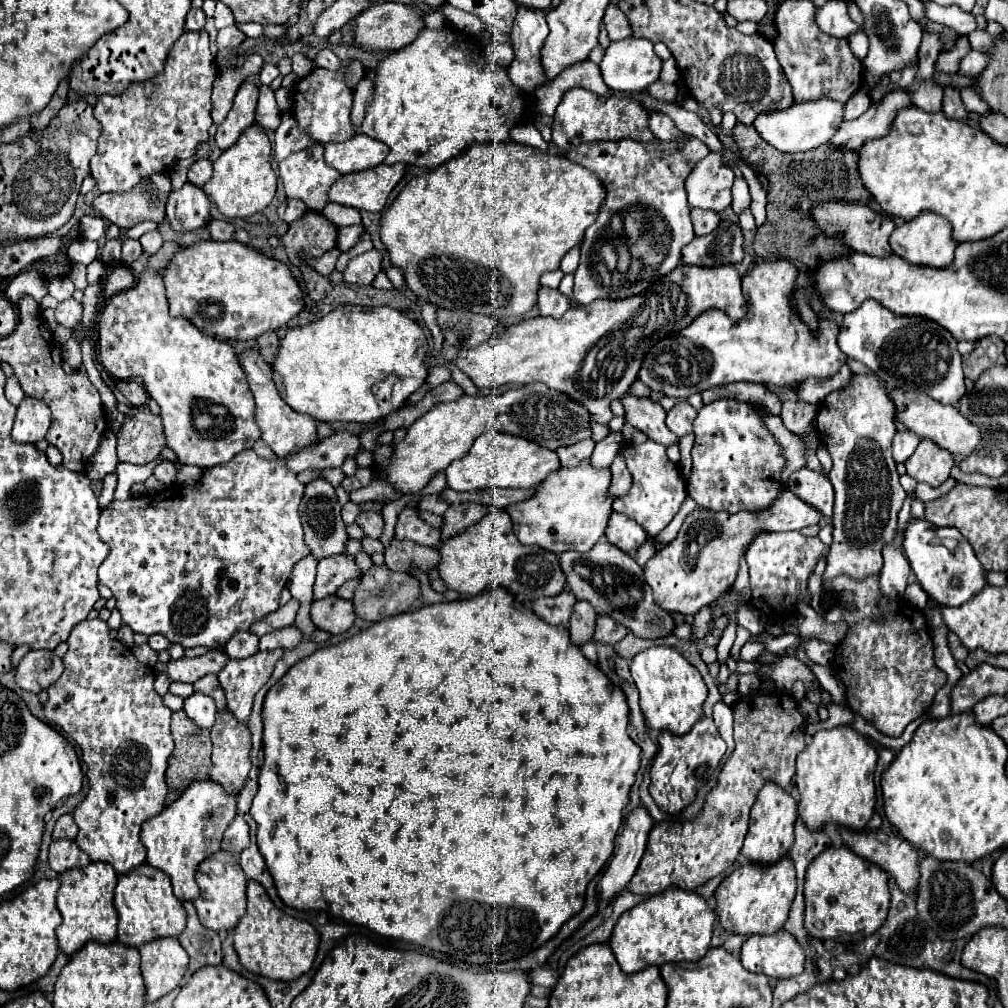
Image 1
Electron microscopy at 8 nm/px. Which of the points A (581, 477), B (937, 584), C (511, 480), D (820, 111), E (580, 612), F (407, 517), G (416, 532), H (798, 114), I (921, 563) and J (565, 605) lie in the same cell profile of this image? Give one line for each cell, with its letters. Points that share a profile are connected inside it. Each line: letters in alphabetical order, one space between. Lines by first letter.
A
B I
C
D H
E
F G
J

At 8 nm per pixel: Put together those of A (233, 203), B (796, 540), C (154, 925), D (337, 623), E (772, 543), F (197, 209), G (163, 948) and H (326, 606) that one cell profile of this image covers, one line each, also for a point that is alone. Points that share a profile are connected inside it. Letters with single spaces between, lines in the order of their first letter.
A
B E
C
D H
F
G

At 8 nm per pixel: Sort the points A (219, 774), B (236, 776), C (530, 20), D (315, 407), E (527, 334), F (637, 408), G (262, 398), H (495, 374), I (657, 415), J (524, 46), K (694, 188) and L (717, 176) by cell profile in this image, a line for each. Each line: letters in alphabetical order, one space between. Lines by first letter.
A B
C J
D
E H
F I
G
K L

